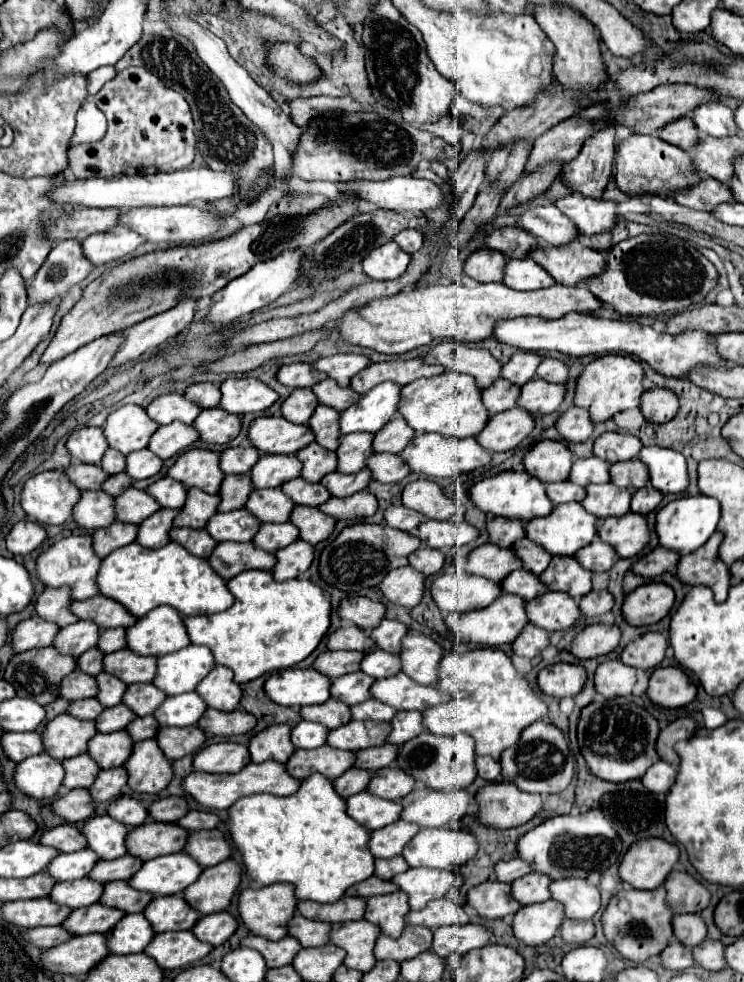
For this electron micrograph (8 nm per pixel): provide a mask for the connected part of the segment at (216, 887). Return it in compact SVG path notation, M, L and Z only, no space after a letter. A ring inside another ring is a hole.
M228 859L220 865L206 867L196 883L184 889L184 899L202 915L226 911L242 881L242 867Z

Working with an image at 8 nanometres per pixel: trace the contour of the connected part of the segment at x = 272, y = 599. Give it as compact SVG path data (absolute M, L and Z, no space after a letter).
M244 571L230 579L228 589L236 597L234 605L228 611L214 613L214 615L196 615L184 619L184 625L188 629L190 641L196 645L206 645L212 649L216 663L226 665L234 671L236 683L248 683L252 679L258 679L260 675L288 669L300 661L304 661L324 639L324 635L330 629L330 597L312 581L308 579L292 579L292 581L276 581L270 571Z

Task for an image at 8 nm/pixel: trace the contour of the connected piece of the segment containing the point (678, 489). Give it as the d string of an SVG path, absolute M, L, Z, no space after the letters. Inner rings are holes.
M644 447L640 459L650 469L650 483L662 493L682 493L688 487L688 467L682 453L664 447Z

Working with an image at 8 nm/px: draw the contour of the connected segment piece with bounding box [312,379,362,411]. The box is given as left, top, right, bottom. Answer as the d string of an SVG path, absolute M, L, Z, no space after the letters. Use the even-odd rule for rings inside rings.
M324 379L324 381L320 381L318 385L314 385L312 387L312 391L316 393L316 397L318 397L318 401L322 403L322 405L328 405L328 407L334 407L334 409L338 409L338 411L344 411L344 409L348 409L350 405L354 405L356 401L360 401L360 393L356 393L354 389L350 389L350 387L340 387L334 379Z

